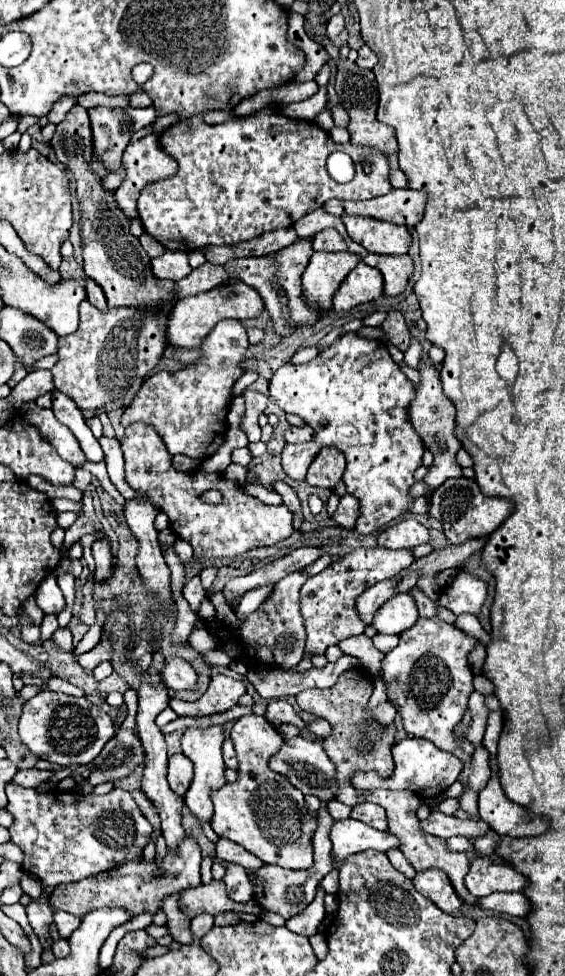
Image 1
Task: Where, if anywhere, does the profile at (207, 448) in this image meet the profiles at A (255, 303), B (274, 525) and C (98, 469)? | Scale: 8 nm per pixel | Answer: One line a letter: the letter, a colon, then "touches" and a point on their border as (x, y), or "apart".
A: touches (216, 324)
B: touches (156, 433)
C: apart

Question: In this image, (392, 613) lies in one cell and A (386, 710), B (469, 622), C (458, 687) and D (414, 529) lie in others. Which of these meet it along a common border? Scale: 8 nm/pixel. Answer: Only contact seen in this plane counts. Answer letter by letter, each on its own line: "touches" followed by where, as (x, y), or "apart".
A: apart
B: apart
C: touches (410, 626)
D: apart

